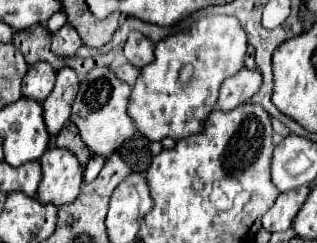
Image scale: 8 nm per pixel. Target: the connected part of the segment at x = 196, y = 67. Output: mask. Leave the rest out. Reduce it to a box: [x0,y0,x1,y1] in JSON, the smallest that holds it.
[128,16,246,142]

